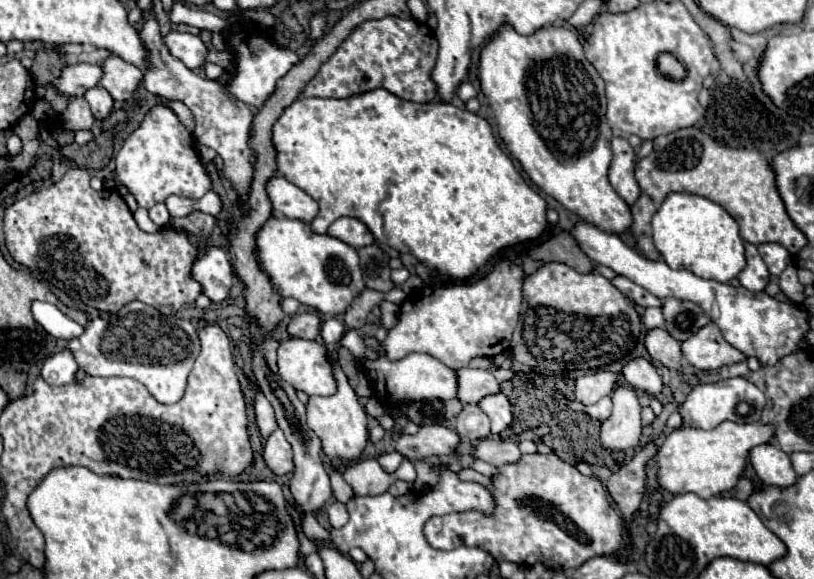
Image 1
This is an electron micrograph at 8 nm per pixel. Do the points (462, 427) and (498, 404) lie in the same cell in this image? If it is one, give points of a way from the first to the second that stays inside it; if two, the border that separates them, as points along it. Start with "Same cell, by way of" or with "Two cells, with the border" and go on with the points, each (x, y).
Two cells, with the border (478, 405), (483, 410), (484, 414), (486, 414), (486, 416), (490, 418), (492, 436)

